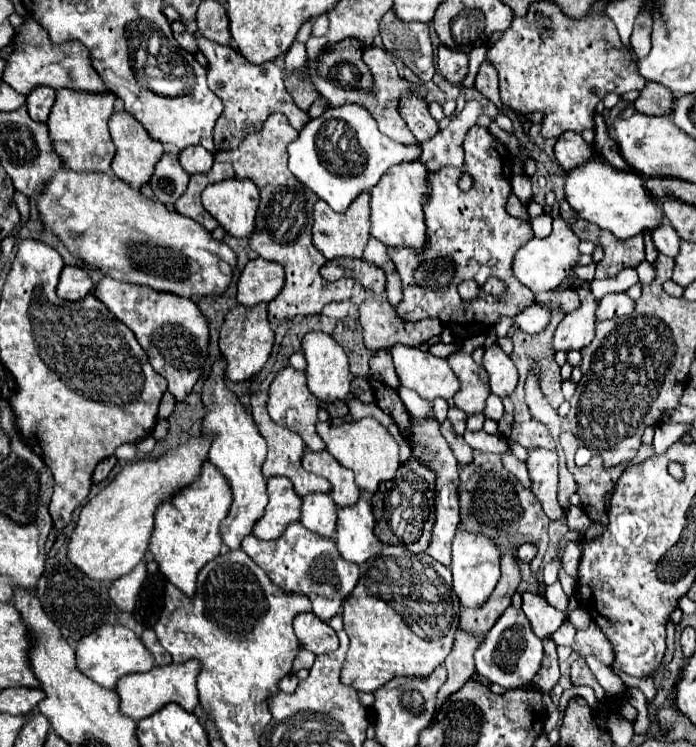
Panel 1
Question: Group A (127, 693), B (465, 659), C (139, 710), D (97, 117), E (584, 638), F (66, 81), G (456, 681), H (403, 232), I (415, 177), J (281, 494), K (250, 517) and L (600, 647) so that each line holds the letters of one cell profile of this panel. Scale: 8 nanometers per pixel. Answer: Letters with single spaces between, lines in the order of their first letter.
A C
B G
D
E L
F
H I
J
K

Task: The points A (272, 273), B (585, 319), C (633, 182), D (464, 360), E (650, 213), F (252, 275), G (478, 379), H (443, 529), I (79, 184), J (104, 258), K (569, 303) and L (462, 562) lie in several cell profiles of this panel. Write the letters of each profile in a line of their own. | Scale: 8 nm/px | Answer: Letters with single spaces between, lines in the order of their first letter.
A F
B
C E
D G
H
I J
K
L

